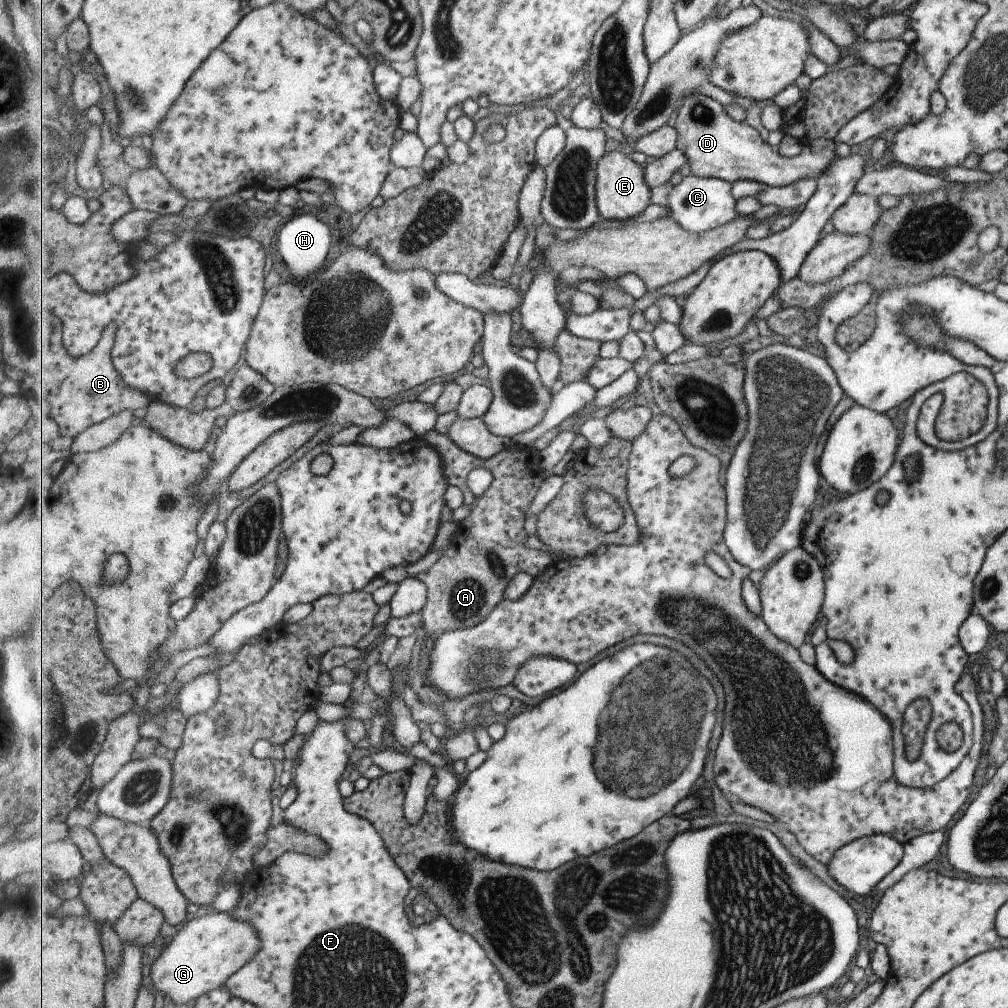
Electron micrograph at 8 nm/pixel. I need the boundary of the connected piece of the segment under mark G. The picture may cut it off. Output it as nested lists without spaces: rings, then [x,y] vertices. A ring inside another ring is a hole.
[[[227,911],[207,912],[206,915],[196,917],[185,924],[169,942],[167,948],[155,959],[151,964],[151,981],[155,989],[161,991],[163,998],[168,996],[178,1005],[197,1001],[204,994],[225,986],[235,973],[254,960],[261,947],[260,934],[256,926],[249,921],[234,917]]]

